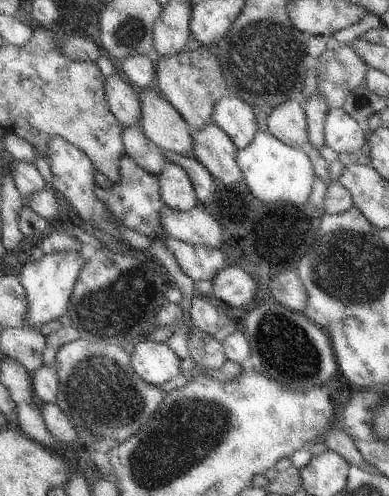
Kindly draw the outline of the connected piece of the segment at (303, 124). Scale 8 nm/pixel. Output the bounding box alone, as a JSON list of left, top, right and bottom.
[267,100,307,149]

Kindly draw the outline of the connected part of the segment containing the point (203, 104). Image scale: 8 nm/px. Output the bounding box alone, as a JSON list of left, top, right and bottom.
[153,47,228,131]

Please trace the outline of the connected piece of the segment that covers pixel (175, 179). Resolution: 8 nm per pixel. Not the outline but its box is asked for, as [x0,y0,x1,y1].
[159,162,199,212]

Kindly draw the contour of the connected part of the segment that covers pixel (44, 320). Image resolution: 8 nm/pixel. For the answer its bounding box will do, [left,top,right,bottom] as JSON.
[19,252,87,331]

